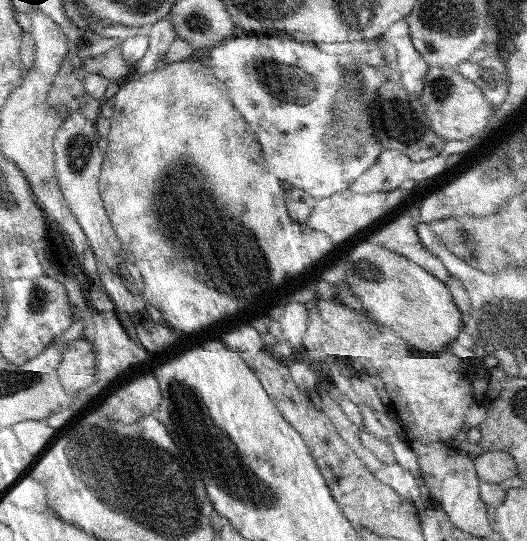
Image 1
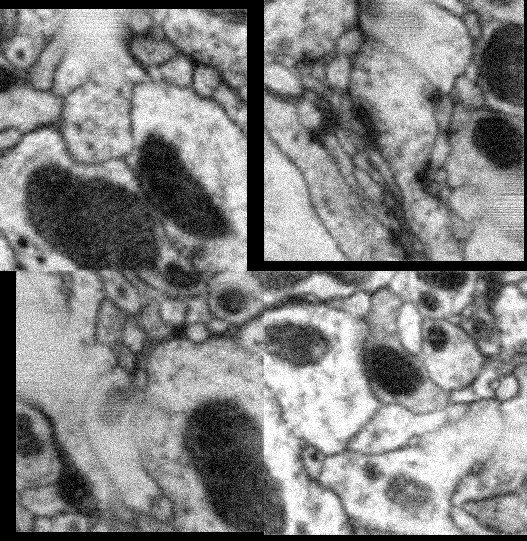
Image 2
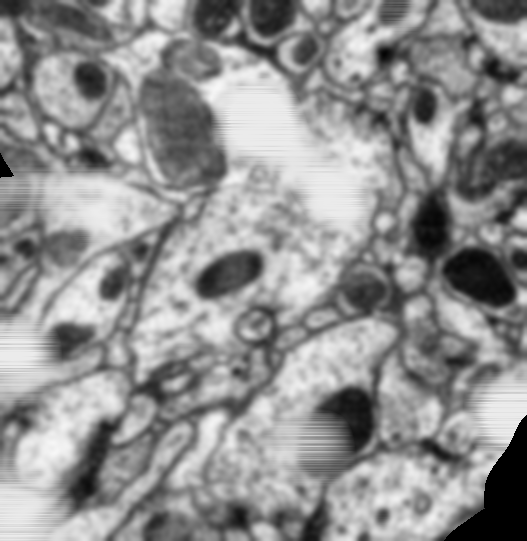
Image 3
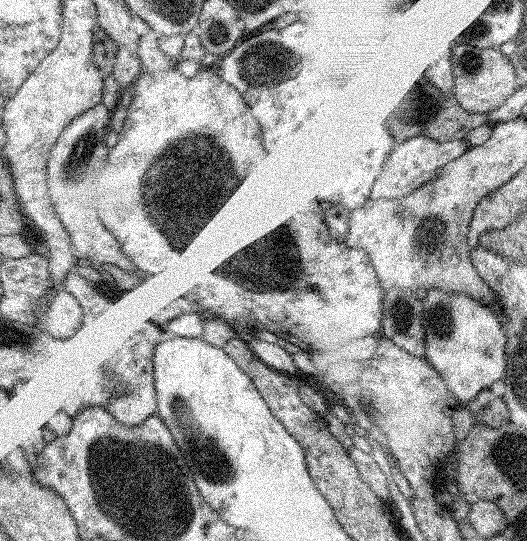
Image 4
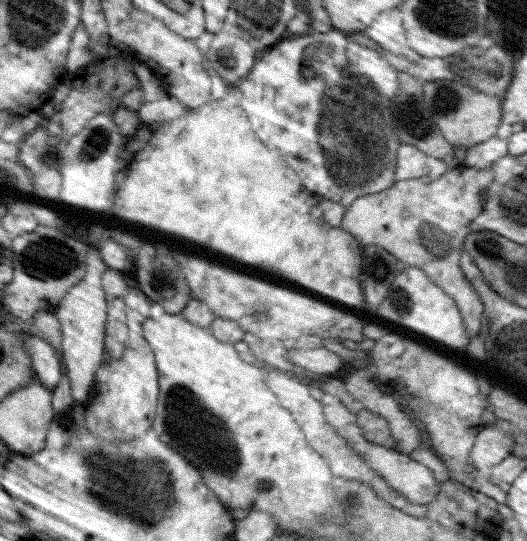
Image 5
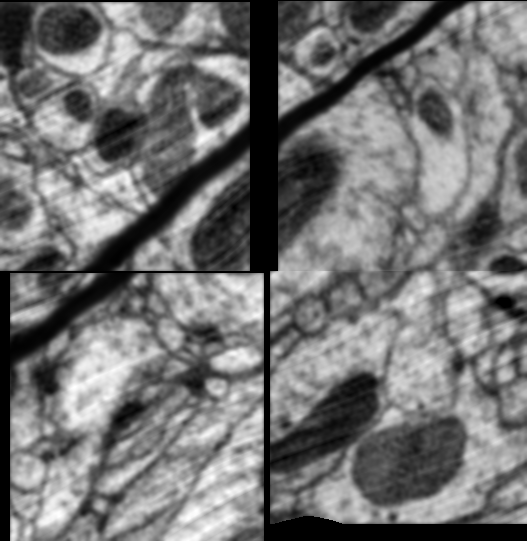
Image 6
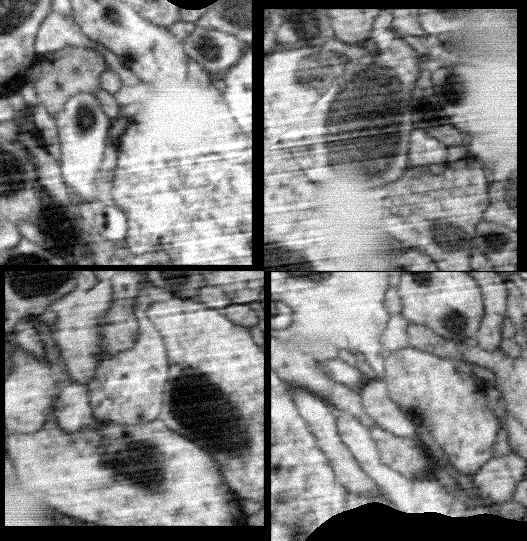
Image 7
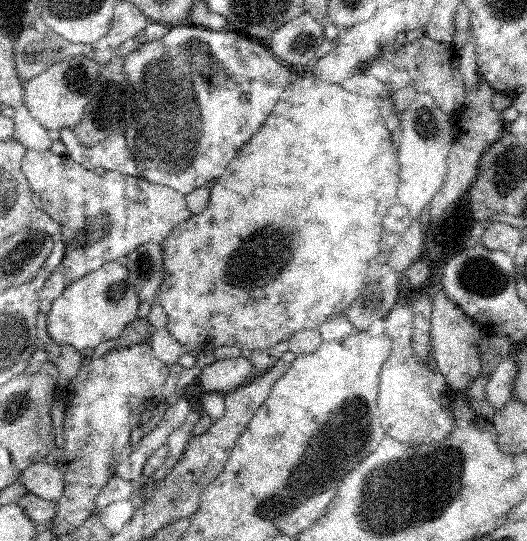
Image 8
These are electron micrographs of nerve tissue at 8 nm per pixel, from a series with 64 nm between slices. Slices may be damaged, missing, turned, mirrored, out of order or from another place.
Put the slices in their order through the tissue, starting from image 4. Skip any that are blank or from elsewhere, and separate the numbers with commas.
4, 2, 1, 6, 8, 5, 7, 3

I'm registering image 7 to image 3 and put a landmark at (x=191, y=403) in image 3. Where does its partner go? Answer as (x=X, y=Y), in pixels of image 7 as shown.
(x=336, y=396)

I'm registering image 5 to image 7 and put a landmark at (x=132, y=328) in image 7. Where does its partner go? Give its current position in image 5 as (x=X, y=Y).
(x=127, y=339)

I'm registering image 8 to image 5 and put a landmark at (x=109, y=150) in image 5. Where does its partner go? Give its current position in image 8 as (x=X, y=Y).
(x=409, y=126)

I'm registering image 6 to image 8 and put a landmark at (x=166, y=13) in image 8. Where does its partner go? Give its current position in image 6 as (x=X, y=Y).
(x=164, y=36)

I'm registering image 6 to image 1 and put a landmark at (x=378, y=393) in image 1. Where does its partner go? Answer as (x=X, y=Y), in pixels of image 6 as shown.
(x=143, y=388)

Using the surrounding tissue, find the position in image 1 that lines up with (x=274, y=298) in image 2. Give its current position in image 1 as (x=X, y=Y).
(x=258, y=26)

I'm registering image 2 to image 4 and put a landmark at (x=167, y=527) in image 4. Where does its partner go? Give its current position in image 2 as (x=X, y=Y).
(x=126, y=266)

